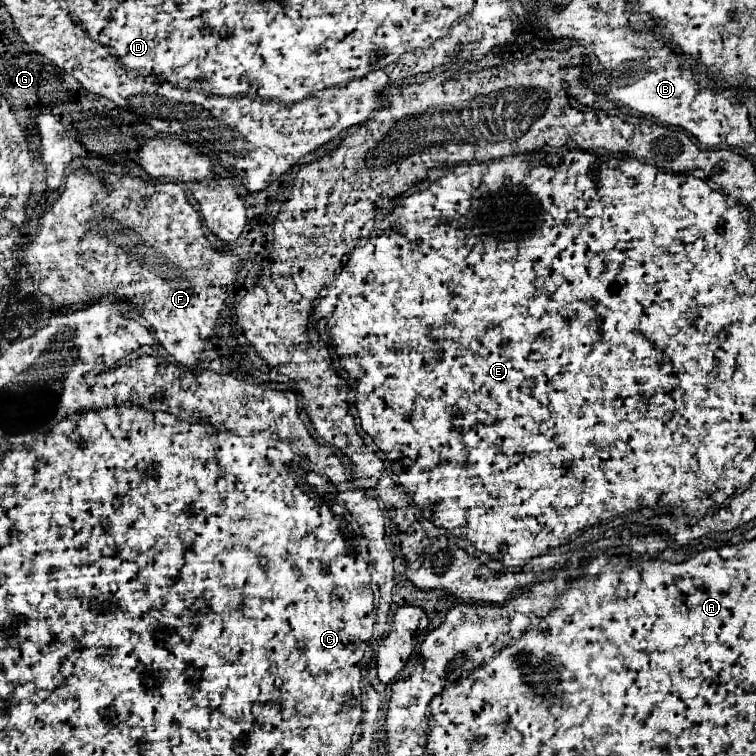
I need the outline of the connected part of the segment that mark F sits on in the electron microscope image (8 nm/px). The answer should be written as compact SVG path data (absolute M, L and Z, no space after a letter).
M77 170L73 174L67 176L65 180L65 186L63 186L63 192L51 208L49 214L43 214L39 219L39 232L35 236L31 236L31 246L27 244L20 248L25 248L23 252L23 258L27 262L27 269L31 280L38 286L41 293L49 296L57 305L63 304L85 304L85 302L97 302L101 296L115 296L119 302L129 302L129 304L135 304L137 308L137 314L143 316L147 320L147 324L151 326L153 334L157 336L157 340L161 342L161 346L183 366L187 368L197 368L199 366L199 354L205 350L209 338L211 338L211 332L215 328L215 322L219 318L219 312L221 308L225 306L229 294L235 290L235 276L239 272L239 258L237 256L227 256L227 254L221 254L217 252L215 248L211 248L209 240L205 238L203 234L203 224L201 224L201 216L199 212L187 202L185 198L185 192L179 184L151 184L151 182L143 182L141 178L133 178L133 176L125 176L125 178L117 178L113 174L109 174L107 178L105 176L97 176L97 174L91 174L89 170Z

